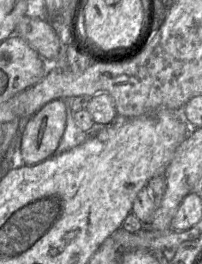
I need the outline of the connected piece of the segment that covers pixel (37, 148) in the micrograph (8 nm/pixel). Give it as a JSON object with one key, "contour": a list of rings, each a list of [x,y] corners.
{"contour":[[[55,99],[29,117],[21,134],[22,161],[35,165],[53,156],[66,126],[66,102]]]}

